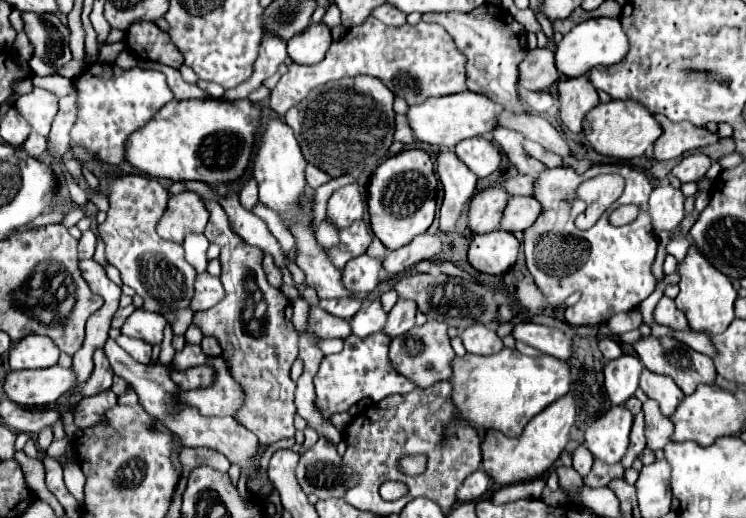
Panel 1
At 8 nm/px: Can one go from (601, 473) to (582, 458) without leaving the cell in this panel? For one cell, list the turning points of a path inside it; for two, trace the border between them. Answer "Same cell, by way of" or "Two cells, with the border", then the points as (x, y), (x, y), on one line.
Two cells, with the border (584, 479), (592, 471), (595, 459)

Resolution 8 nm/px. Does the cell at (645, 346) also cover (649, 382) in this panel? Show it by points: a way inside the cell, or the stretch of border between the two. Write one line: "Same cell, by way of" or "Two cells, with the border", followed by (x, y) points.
Two cells, with the border (645, 367), (656, 374), (672, 378), (685, 395)

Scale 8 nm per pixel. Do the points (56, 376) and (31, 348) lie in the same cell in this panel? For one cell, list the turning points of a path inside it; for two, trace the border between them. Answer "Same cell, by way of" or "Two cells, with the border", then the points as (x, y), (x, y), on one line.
Two cells, with the border (8, 370), (20, 371), (44, 369), (55, 366), (58, 363)

